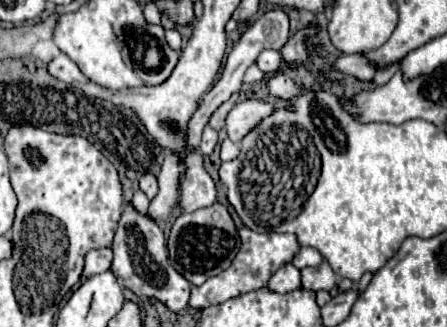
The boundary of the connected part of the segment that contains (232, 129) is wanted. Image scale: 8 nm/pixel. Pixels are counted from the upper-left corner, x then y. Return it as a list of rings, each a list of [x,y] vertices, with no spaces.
[[[243,100],[239,102],[227,116],[227,134],[233,142],[243,140],[243,136],[247,136],[253,128],[257,128],[257,124],[261,124],[261,120],[265,116],[271,116],[277,108],[285,108],[289,112],[293,112],[293,102],[291,100]]]

